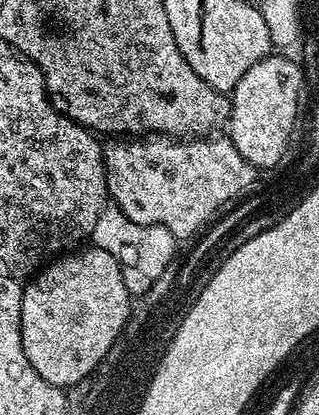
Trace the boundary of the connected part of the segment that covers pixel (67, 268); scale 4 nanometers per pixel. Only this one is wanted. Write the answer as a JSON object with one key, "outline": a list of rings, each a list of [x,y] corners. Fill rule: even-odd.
{"outline":[[[84,248],[55,258],[23,286],[22,347],[30,367],[51,385],[67,387],[86,379],[102,363],[129,317],[130,294],[120,264],[110,251]]]}

